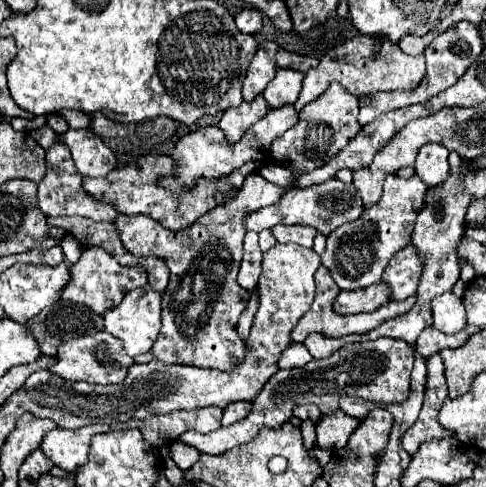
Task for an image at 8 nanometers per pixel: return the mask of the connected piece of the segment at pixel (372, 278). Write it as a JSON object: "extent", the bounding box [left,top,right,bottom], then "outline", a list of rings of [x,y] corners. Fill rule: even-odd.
{"extent":[320,174,428,290],"outline":[[[388,174],[382,198],[374,206],[366,208],[356,222],[348,222],[328,236],[326,250],[320,258],[340,290],[364,290],[382,282],[382,272],[390,258],[410,244],[410,234],[414,230],[416,216],[424,206],[426,190],[428,186],[416,174],[408,180]]]}

